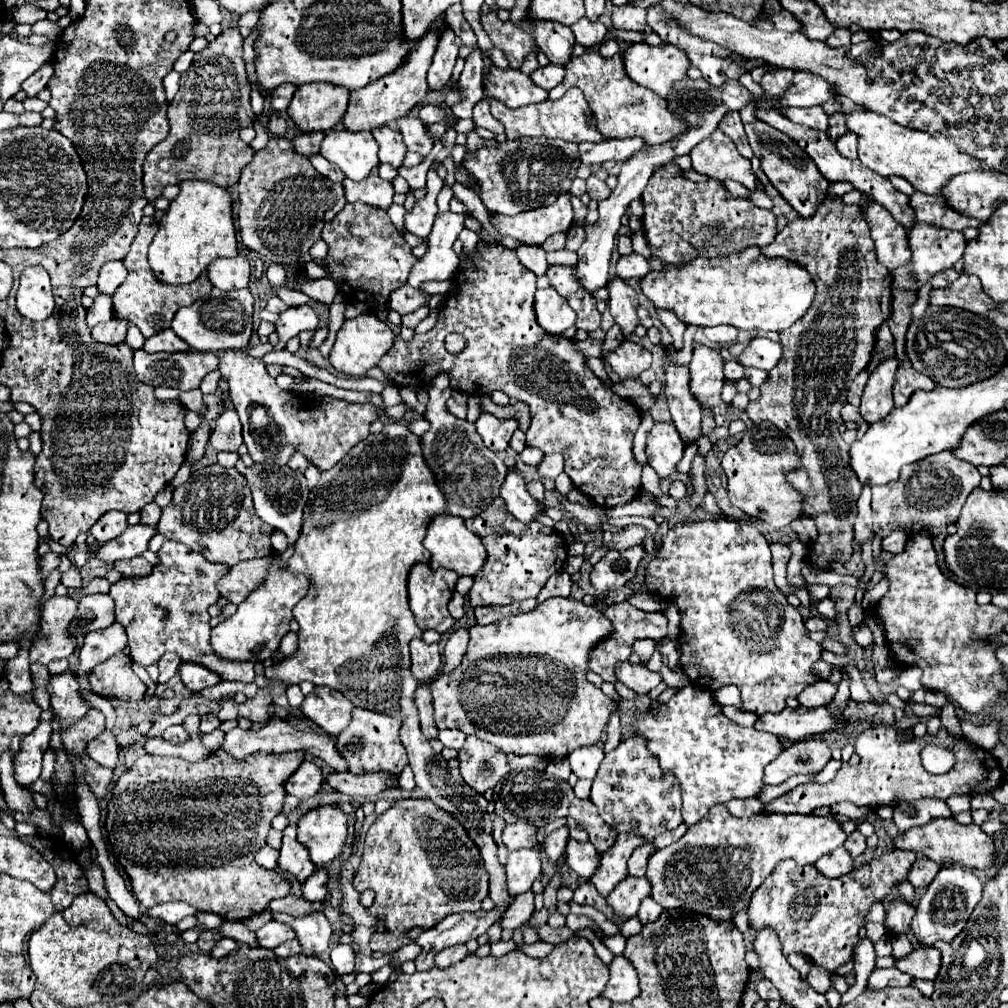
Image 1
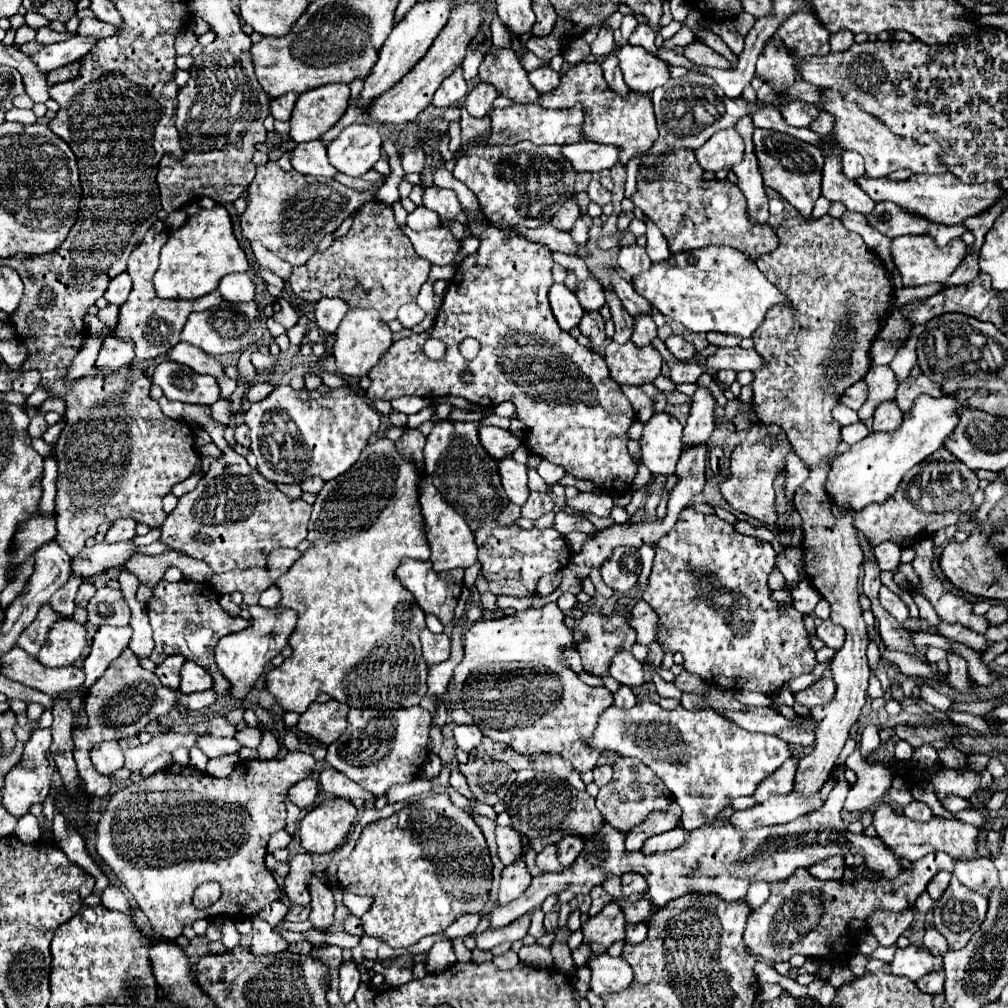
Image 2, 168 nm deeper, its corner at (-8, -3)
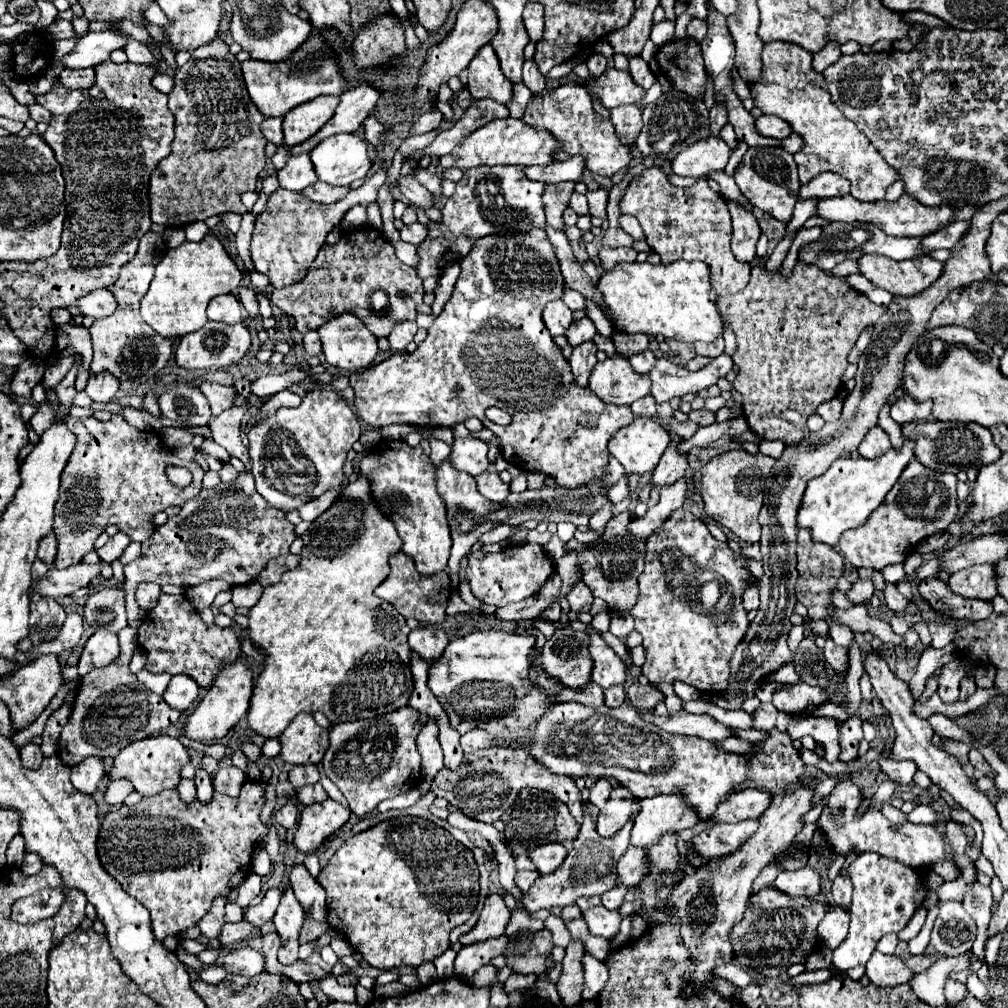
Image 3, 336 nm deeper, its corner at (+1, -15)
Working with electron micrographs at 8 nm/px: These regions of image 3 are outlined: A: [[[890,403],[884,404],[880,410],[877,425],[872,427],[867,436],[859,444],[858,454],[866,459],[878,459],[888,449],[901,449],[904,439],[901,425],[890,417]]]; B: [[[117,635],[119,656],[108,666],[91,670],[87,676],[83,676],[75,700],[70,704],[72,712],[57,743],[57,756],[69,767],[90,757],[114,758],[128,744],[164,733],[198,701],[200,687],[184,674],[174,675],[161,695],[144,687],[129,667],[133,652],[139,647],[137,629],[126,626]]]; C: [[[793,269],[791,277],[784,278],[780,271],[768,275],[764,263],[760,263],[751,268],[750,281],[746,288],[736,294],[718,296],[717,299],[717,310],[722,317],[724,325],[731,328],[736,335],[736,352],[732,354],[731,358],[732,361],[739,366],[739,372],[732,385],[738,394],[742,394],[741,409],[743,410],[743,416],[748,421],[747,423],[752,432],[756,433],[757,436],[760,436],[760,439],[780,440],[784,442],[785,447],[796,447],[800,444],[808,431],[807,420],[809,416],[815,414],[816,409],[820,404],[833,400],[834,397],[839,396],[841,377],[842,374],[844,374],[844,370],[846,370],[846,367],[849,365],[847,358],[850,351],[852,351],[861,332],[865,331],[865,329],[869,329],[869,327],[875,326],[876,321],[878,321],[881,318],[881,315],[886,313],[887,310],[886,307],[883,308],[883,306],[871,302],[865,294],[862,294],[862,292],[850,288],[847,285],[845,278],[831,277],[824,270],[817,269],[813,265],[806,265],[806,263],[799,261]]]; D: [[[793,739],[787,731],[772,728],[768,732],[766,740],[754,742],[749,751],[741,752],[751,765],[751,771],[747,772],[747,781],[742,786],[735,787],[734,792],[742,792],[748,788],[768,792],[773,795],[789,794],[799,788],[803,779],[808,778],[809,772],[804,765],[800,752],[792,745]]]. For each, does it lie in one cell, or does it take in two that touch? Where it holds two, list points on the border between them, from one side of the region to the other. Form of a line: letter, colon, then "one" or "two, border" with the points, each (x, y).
A: two, border (877, 424), (888, 436), (892, 448)
B: two, border (161, 695), (171, 707), (183, 713)
C: one
D: one

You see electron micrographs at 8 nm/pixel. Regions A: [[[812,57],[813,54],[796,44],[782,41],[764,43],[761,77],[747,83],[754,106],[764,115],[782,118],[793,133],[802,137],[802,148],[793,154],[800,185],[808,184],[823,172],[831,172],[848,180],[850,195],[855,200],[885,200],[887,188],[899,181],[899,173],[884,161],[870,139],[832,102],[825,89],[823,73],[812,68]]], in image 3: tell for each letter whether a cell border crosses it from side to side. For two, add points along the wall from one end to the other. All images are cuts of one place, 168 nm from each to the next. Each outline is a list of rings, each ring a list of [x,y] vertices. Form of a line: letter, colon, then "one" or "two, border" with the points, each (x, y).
A: one

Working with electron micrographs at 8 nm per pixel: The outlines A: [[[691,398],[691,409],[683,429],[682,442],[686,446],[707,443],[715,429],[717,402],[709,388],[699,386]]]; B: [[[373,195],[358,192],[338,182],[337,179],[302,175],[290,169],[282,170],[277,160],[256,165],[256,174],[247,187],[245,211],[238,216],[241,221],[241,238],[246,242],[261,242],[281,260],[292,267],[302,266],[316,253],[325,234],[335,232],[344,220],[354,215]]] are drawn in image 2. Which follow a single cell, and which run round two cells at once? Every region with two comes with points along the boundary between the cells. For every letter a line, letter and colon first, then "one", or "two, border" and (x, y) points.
A: one
B: one

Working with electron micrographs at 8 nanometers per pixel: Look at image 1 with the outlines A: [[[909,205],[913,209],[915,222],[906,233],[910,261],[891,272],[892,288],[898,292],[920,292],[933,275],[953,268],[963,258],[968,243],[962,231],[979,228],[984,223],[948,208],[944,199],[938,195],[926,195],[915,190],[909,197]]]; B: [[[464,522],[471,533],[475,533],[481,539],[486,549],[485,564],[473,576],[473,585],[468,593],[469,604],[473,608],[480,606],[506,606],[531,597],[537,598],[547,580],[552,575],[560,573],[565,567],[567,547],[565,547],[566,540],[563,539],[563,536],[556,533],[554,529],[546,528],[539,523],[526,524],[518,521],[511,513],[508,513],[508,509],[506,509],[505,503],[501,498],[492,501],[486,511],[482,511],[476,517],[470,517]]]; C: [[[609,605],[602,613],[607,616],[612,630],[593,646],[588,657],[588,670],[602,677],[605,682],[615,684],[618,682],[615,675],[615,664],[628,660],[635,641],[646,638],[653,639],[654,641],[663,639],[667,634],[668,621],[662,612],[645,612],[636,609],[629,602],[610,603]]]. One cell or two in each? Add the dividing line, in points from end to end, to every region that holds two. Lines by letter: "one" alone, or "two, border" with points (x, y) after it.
A: two, border (915, 223), (932, 224), (935, 227), (956, 229), (961, 232)
B: one
C: one

